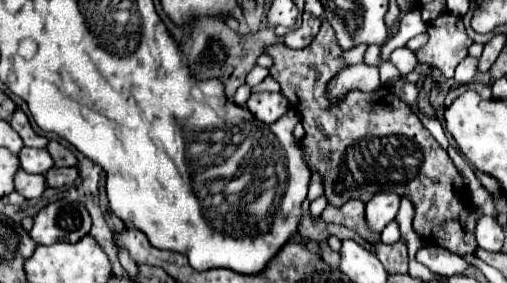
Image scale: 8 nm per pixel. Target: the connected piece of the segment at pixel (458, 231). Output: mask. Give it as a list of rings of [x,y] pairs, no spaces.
[[[322,21],[320,33],[314,41],[300,49],[288,49],[278,43],[268,49],[274,59],[270,69],[272,77],[280,83],[286,99],[296,99],[296,109],[302,115],[304,125],[304,155],[312,171],[318,171],[324,179],[326,197],[330,205],[342,207],[350,199],[370,201],[378,191],[392,191],[406,195],[414,203],[414,231],[422,239],[434,239],[434,243],[446,247],[452,253],[464,255],[476,251],[474,223],[484,213],[472,205],[466,185],[448,153],[438,145],[430,131],[422,125],[418,115],[396,97],[388,87],[380,87],[374,93],[350,91],[340,105],[330,105],[326,99],[326,83],[344,67],[334,29],[328,21]]]

